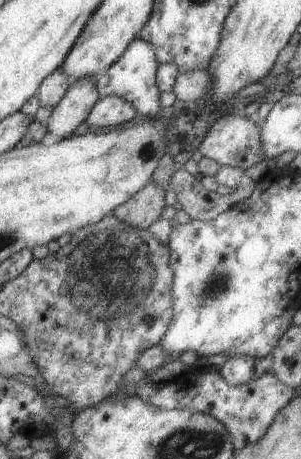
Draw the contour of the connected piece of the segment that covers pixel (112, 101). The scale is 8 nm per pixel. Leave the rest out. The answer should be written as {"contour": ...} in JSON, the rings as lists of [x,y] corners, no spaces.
{"contour":[[[103,96],[93,106],[87,116],[87,123],[95,127],[120,127],[123,123],[131,121],[138,113],[136,109],[119,96]]]}

